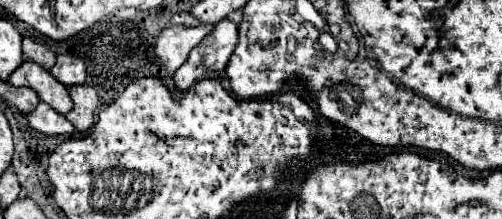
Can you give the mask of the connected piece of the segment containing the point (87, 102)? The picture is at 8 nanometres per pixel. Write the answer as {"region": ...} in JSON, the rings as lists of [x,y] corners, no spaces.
{"region":[[[73,84],[69,86],[69,94],[73,100],[73,110],[67,114],[69,122],[75,126],[75,130],[85,132],[95,122],[95,110],[99,106],[99,96],[93,86],[87,84]]]}

